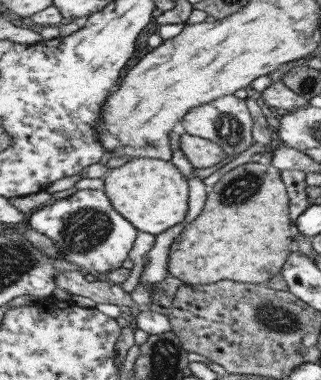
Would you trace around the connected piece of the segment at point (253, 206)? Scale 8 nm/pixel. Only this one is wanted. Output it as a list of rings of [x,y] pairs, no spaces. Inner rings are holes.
[[[249,161],[224,172],[207,190],[199,215],[171,242],[168,275],[191,285],[222,279],[265,285],[294,248],[295,228],[289,219],[287,193],[279,172],[264,161]]]

